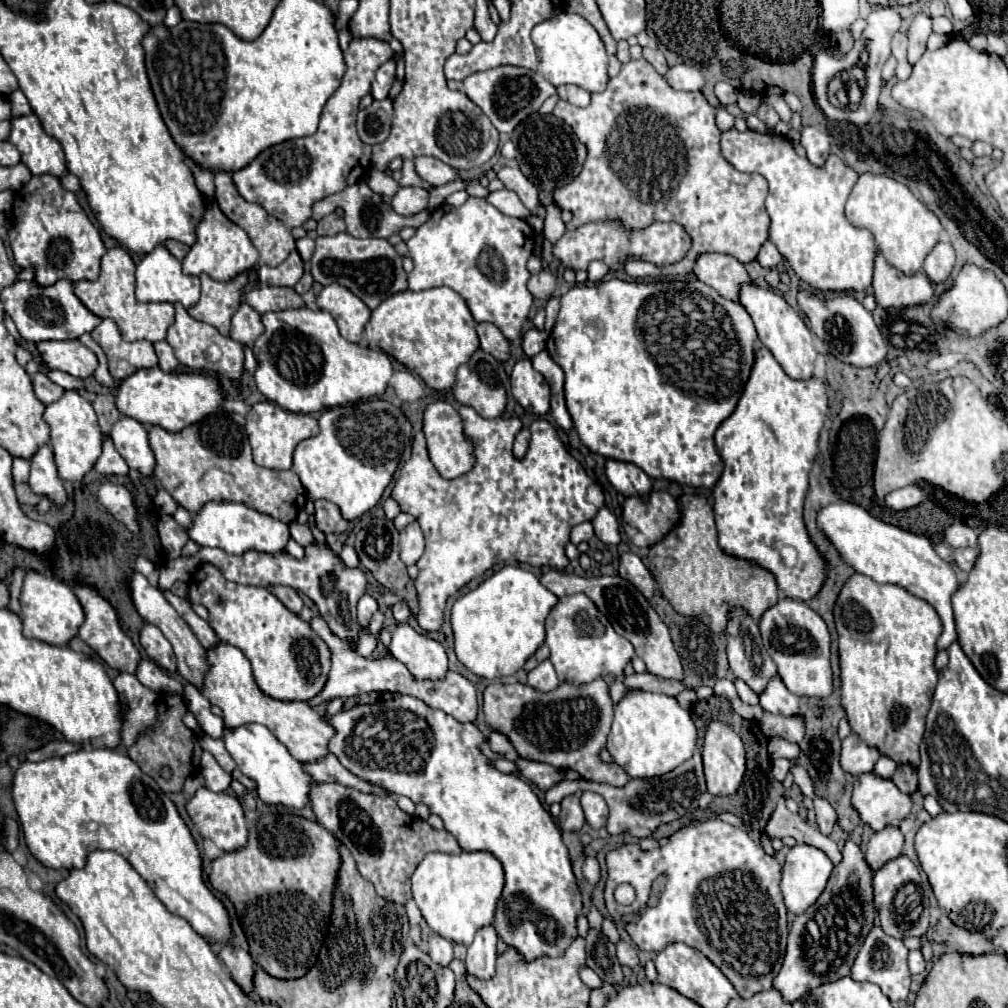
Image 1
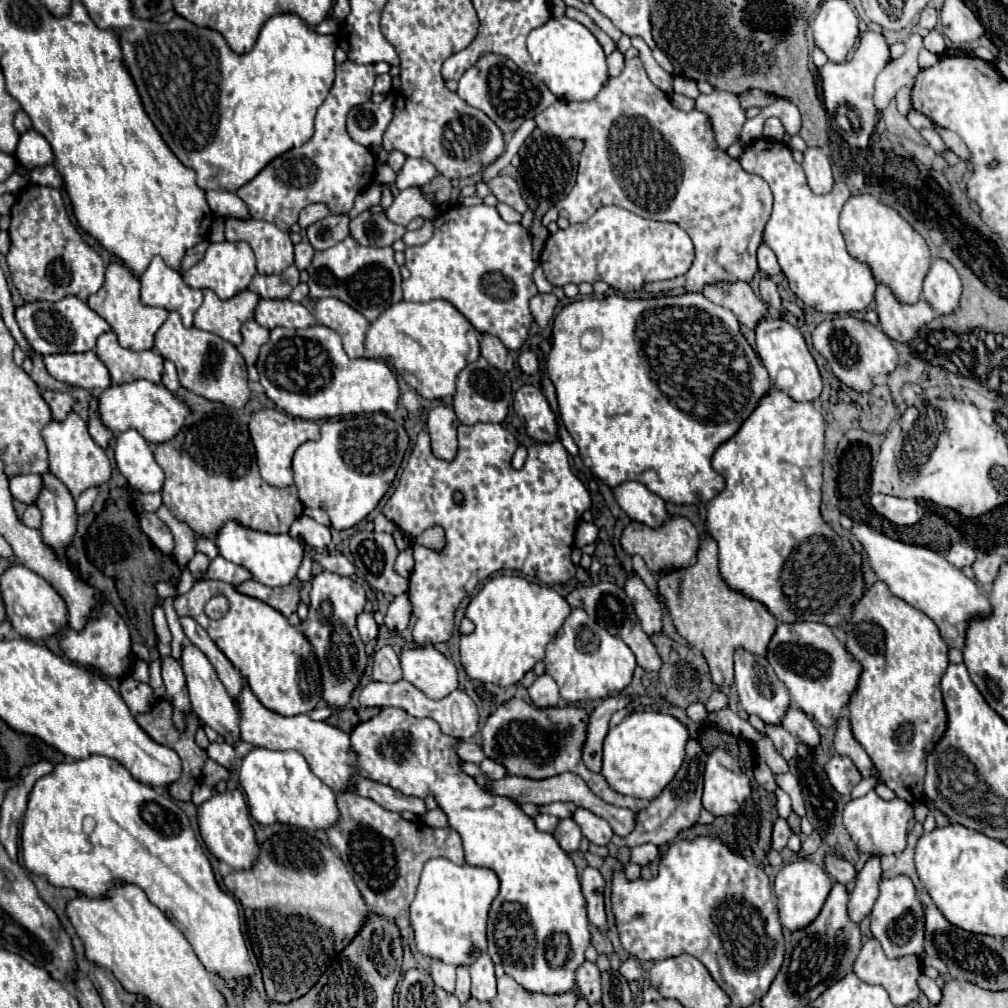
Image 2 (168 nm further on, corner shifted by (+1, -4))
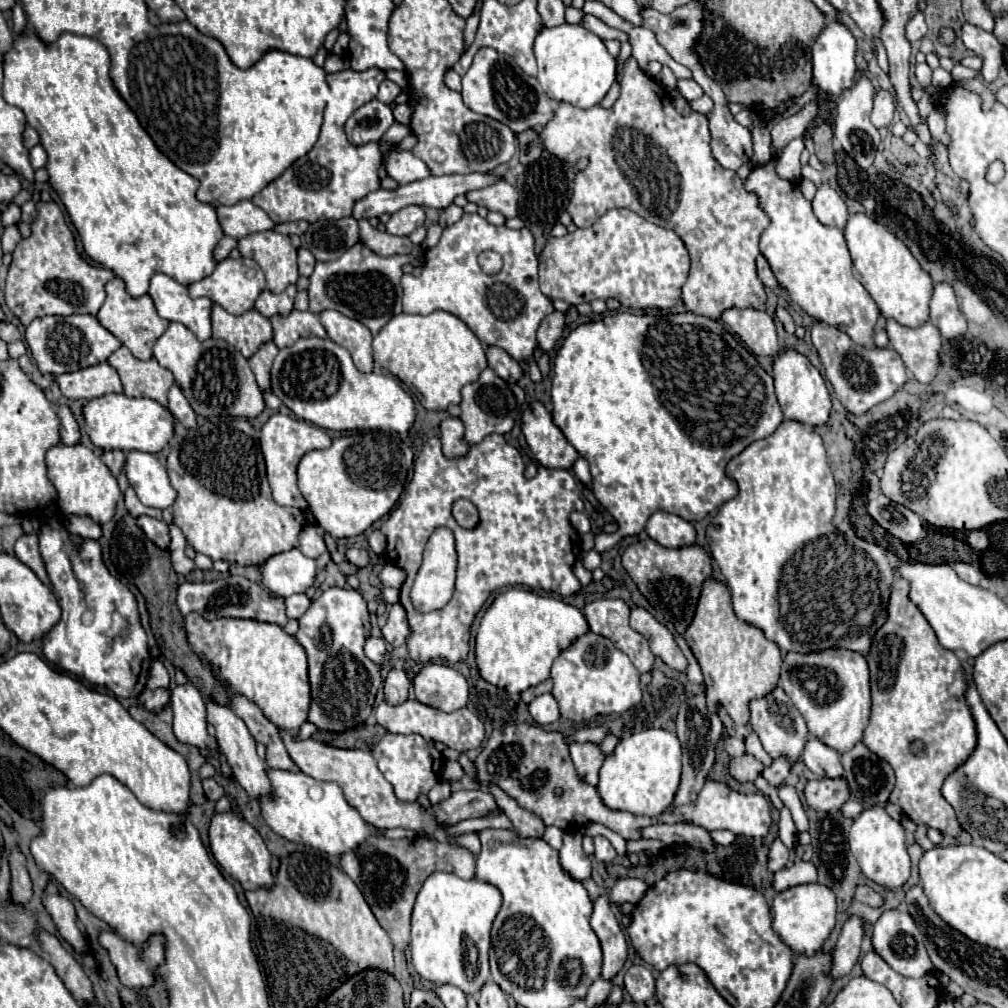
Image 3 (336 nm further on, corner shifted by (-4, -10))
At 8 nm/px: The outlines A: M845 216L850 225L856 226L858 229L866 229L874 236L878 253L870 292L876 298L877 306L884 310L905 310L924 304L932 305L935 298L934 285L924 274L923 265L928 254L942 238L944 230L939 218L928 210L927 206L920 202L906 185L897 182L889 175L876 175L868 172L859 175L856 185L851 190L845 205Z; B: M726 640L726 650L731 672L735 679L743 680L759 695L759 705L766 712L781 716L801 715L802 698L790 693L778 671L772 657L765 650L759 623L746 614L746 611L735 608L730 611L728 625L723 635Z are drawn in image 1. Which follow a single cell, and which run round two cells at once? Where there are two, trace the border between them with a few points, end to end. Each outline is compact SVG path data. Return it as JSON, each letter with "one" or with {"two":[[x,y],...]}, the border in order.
{"A":{"two":[[878,253],[907,276],[922,271]]},"B":{"two":[[777,676],[765,686],[764,691],[759,695]]}}

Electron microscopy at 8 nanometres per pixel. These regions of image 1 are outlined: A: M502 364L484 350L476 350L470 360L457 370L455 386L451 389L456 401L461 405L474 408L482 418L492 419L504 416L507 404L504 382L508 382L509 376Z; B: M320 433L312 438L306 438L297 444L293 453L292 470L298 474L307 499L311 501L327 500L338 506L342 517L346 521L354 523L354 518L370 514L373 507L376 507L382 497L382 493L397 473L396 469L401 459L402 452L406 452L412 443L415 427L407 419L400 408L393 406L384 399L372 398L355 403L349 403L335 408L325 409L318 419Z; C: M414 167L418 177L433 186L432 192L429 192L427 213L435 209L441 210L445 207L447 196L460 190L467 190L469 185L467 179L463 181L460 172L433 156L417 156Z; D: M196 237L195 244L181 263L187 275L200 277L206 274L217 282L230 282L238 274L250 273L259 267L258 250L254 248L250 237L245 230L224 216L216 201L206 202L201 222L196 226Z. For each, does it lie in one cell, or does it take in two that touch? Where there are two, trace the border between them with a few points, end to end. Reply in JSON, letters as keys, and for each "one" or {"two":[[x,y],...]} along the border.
{"A":"one","B":"one","C":{"two":[[460,178],[446,183],[433,187]]},"D":"one"}

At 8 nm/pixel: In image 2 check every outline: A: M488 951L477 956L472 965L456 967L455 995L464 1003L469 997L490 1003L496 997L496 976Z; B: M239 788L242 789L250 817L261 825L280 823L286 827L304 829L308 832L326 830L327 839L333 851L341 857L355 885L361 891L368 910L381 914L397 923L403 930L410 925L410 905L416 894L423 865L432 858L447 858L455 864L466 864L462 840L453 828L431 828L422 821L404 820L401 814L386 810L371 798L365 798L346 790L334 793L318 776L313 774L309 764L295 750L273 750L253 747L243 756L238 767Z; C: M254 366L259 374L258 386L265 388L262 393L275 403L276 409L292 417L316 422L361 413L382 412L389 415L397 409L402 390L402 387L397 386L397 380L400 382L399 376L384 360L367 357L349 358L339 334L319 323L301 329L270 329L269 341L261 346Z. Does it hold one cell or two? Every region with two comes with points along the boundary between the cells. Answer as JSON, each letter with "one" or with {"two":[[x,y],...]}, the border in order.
{"A":{"two":[[468,967],[469,982],[470,996]]},"B":{"two":[[335,793],[335,803],[339,815],[338,820],[325,829]]},"C":"one"}

